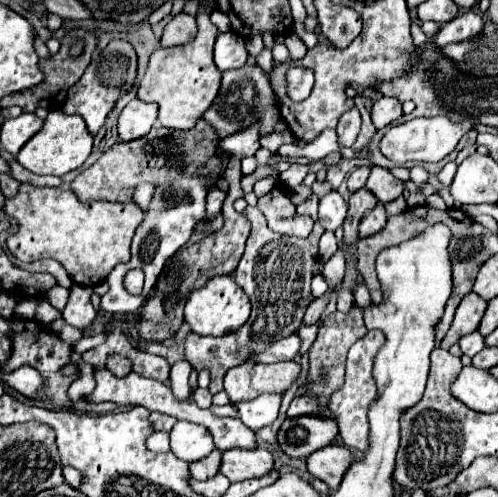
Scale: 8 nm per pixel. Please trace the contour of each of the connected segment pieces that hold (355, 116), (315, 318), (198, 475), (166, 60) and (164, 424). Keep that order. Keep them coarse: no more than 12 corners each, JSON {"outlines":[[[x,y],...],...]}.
{"outlines":[[[353,107],[337,125],[341,147],[351,147],[361,129],[361,115]],[[333,287],[307,307],[303,325],[319,323]],[[221,451],[189,463],[191,477],[205,481],[221,467]],[[197,15],[197,37],[157,49],[139,99],[159,123],[189,129],[213,105],[221,71],[217,27]],[[151,415],[155,431],[171,431],[177,419]]]}

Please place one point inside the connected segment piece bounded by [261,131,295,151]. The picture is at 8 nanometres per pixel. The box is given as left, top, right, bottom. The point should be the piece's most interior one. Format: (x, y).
(272, 142)

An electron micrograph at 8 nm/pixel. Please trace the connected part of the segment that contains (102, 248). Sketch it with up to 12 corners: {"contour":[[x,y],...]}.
{"contour":[[21,183],[5,211],[19,261],[55,259],[83,287],[129,261],[135,203],[81,203]]}

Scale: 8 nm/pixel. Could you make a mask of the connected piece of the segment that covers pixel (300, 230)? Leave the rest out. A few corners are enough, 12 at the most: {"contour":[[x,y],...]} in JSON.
{"contour":[[281,185],[259,197],[269,229],[303,239],[310,216],[296,213]]}

